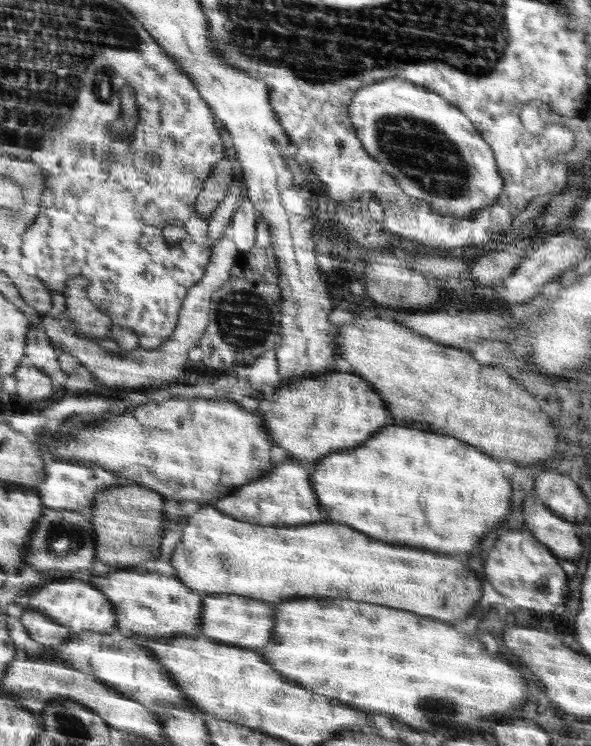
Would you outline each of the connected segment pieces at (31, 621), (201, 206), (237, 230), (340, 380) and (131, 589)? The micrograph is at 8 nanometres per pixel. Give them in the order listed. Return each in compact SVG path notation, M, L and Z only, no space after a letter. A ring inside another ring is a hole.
M37 610L24 611L22 622L25 623L34 639L37 639L43 646L49 646L49 648L59 648L72 633L69 627L62 626L56 619Z
M227 158L217 162L218 170L205 180L206 190L202 189L202 198L197 198L196 209L204 218L209 218L217 210L218 205L226 198L229 187L233 183L236 168Z
M245 201L234 213L227 233L236 244L238 251L248 252L254 246L256 226L259 220L257 206L252 204L252 201Z
M334 372L334 374L318 374L316 377L306 377L301 381L290 381L289 383L284 383L283 385L273 394L266 395L265 393L260 394L258 397L258 414L264 419L265 426L268 427L269 434L272 435L273 446L280 446L284 450L288 450L292 458L297 462L305 464L316 464L318 460L328 456L330 453L337 453L341 450L346 449L356 449L360 448L364 442L370 440L370 438L376 436L376 432L384 429L385 426L394 424L392 421L392 413L388 409L388 402L385 402L384 397L376 391L376 387L373 386L372 382L368 379L360 378L358 375L346 372Z
M117 568L111 573L92 575L89 582L104 591L116 607L117 628L108 634L120 639L142 635L153 639L172 638L176 635L201 636L202 597L183 585L176 576L160 575L148 568Z

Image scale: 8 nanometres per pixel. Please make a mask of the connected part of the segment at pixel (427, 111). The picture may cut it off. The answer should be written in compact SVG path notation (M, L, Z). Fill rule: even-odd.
M402 79L384 80L373 85L365 86L362 90L358 90L358 94L354 96L350 102L350 119L353 121L353 126L356 127L356 133L364 143L364 149L368 151L386 171L388 171L398 182L401 189L408 195L413 195L414 198L428 202L434 211L443 216L453 216L454 218L470 219L474 212L484 209L486 206L493 205L497 198L501 196L502 189L505 186L504 179L496 166L496 154L492 147L484 139L484 136L473 125L473 121L458 107L452 106L442 95L436 94L434 91L429 91L427 88L416 86L413 82Z

